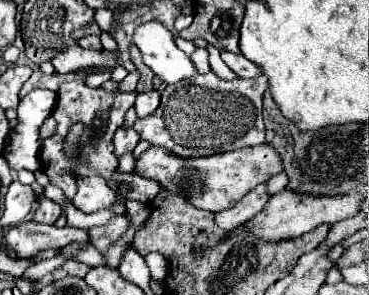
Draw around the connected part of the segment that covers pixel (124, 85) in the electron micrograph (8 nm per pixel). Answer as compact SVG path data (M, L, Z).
M136 70L130 72L130 74L128 74L120 84L118 84L118 88L114 90L114 94L118 94L118 92L134 92L134 90L136 90L136 82L138 82L136 76L138 76Z

